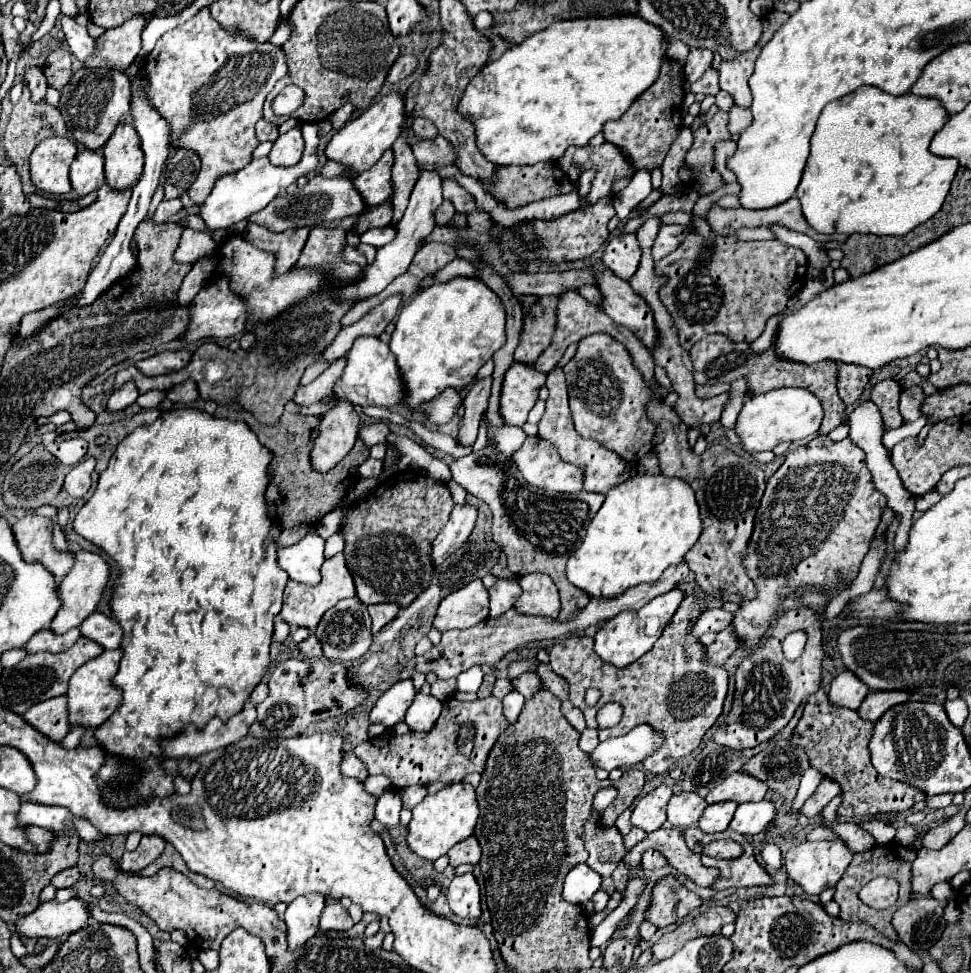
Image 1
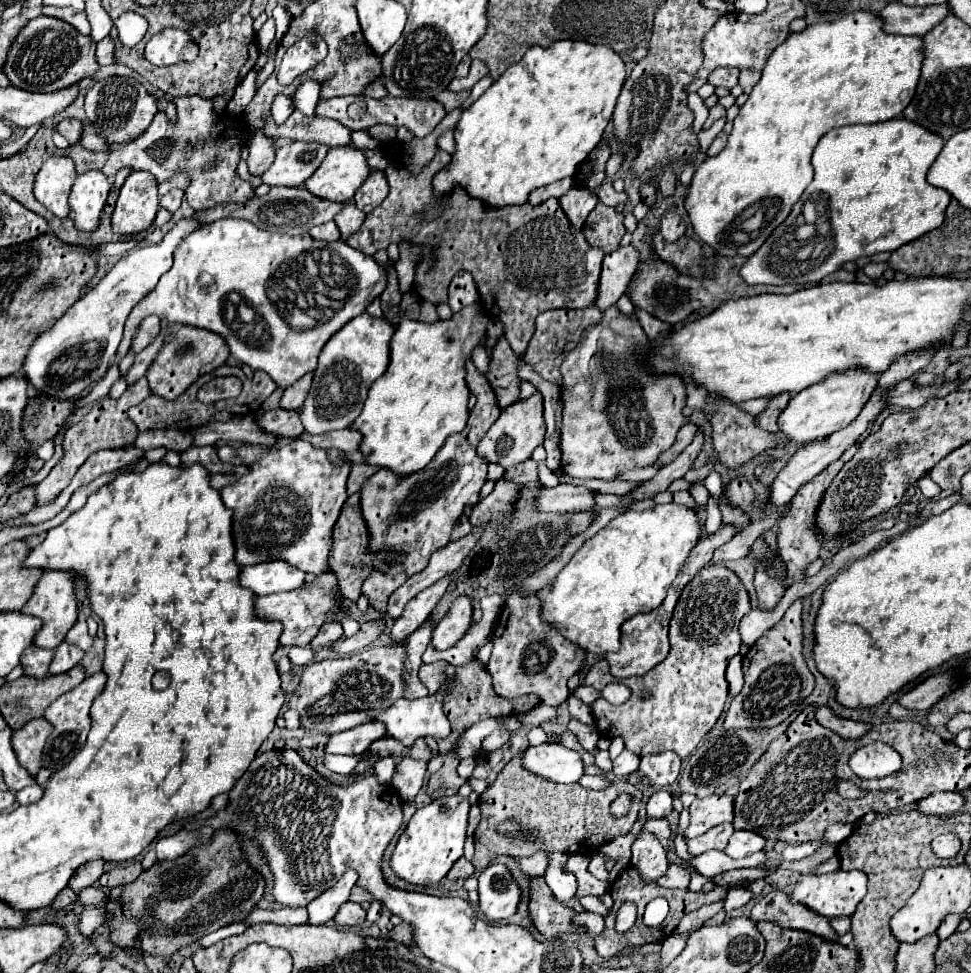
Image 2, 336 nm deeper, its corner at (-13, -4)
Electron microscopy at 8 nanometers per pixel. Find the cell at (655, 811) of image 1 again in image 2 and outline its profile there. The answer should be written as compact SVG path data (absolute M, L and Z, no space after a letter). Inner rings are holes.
M640 833L632 843L630 865L638 869L644 883L656 883L668 869L666 849L652 833Z

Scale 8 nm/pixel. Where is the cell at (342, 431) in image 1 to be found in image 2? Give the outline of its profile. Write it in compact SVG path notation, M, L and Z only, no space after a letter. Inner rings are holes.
M294 439L290 445L280 447L278 451L266 453L260 461L248 467L248 473L242 475L236 483L230 483L220 489L220 497L228 509L232 509L232 537L234 537L234 561L238 565L256 565L266 561L286 561L288 565L322 575L330 571L328 553L332 547L332 527L340 515L340 509L346 501L346 479L350 473L350 463L334 467L328 461L326 451L314 449L302 439Z

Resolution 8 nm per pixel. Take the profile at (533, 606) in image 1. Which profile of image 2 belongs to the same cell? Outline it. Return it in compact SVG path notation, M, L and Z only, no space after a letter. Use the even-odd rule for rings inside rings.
M512 593L506 599L500 617L502 621L498 621L498 627L494 627L492 663L488 665L494 691L504 699L538 695L544 705L562 705L570 695L566 685L568 679L584 671L584 649L566 641L556 629L542 621L540 599L536 595L520 597L518 593Z

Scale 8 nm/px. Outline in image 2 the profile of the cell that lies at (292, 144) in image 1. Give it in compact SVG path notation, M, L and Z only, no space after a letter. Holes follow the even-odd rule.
M318 141L312 143L288 143L276 149L276 157L272 165L260 177L262 183L276 187L300 187L322 163L328 153L328 145Z

